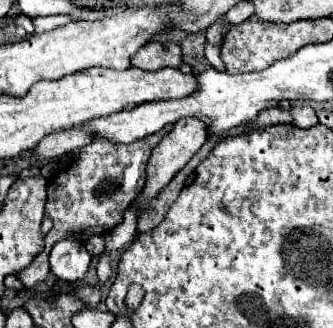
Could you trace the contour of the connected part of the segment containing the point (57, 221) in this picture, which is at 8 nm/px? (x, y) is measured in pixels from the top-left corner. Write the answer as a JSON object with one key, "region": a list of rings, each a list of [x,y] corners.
{"region":[[[165,126],[159,132],[135,140],[131,144],[111,144],[111,140],[95,138],[91,144],[83,146],[73,166],[54,175],[47,184],[47,204],[45,216],[53,220],[53,230],[45,236],[45,250],[39,254],[31,266],[21,270],[17,278],[27,286],[35,286],[49,276],[49,252],[55,242],[63,238],[75,238],[85,242],[93,234],[105,234],[117,226],[123,218],[123,210],[137,198],[145,182],[145,166],[151,150],[173,126]]]}

